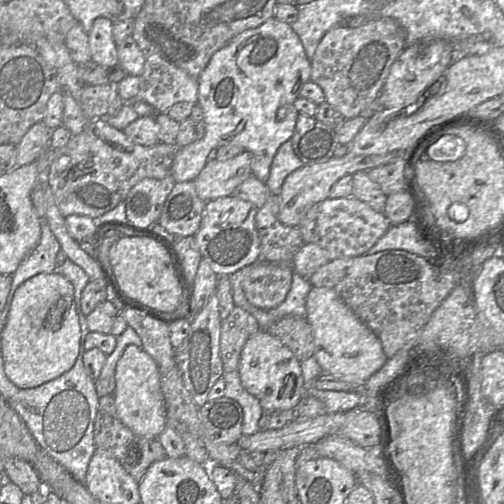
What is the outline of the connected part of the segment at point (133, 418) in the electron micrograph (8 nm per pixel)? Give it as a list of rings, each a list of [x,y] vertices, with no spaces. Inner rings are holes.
[[[128,345],[117,363],[115,382],[115,406],[122,423],[136,435],[158,438],[166,427],[166,407],[157,363],[141,347]]]

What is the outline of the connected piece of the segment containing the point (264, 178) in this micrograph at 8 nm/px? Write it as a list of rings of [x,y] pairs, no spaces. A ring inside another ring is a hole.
[[[272,17],[259,27],[246,30],[234,37],[213,54],[198,78],[197,103],[204,114],[205,134],[200,140],[178,148],[171,168],[171,175],[175,181],[194,181],[207,164],[207,156],[212,149],[235,143],[251,153],[252,174],[261,182],[267,183],[278,148],[294,134],[299,115],[294,102],[302,86],[310,81],[310,75],[311,61],[308,60],[301,40],[291,25]]]

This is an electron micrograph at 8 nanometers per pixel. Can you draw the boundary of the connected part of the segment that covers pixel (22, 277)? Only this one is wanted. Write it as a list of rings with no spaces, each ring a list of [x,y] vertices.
[[[41,220],[41,236],[36,248],[28,254],[13,273],[7,305],[11,305],[16,289],[26,280],[39,273],[53,272],[56,267],[56,256],[61,247],[49,225]]]

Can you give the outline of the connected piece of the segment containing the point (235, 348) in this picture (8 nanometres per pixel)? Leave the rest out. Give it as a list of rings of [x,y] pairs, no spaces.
[[[238,306],[222,321],[219,347],[224,373],[237,371],[246,341],[258,330],[257,320]]]

